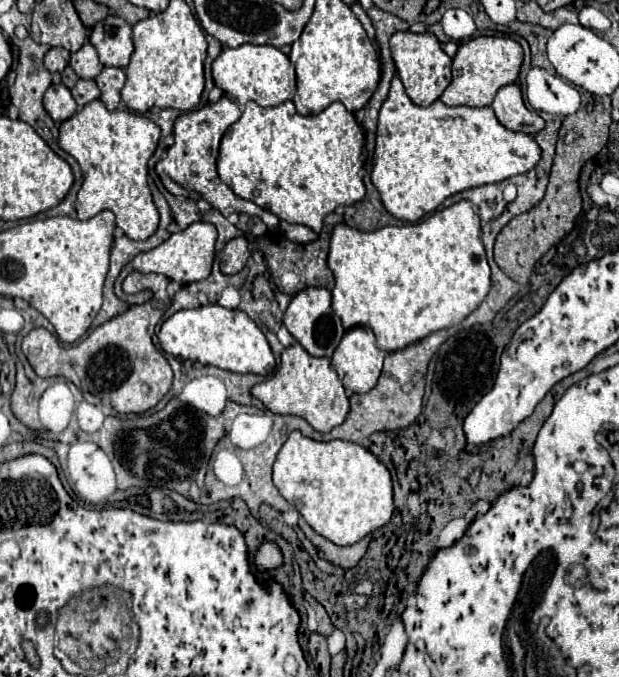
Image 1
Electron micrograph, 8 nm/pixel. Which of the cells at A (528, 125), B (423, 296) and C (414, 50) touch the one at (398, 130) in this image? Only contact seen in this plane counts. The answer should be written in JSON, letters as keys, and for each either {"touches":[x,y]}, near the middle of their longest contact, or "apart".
{"A":{"touches":[507,127]},"B":{"touches":[424,217]},"C":{"touches":[409,96]}}

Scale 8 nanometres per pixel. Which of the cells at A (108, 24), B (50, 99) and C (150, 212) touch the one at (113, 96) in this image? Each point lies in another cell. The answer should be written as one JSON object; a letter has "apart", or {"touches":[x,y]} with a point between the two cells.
{"A":{"touches":[114,66]},"B":"apart","C":{"touches":[106,107]}}

